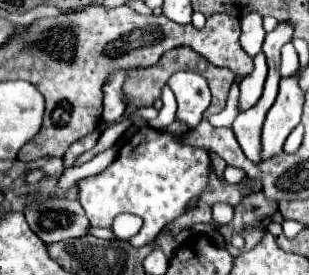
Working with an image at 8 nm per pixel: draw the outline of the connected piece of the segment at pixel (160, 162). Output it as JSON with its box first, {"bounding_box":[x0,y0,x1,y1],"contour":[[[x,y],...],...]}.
{"bounding_box":[78,129,210,248],"contour":[[[140,129],[126,139],[110,167],[78,183],[80,205],[94,227],[110,227],[120,213],[140,215],[144,227],[129,242],[136,248],[144,247],[158,237],[164,225],[176,219],[176,213],[186,213],[192,197],[202,195],[208,183],[208,167],[210,157],[204,149],[180,145],[178,137],[156,129]]]}

